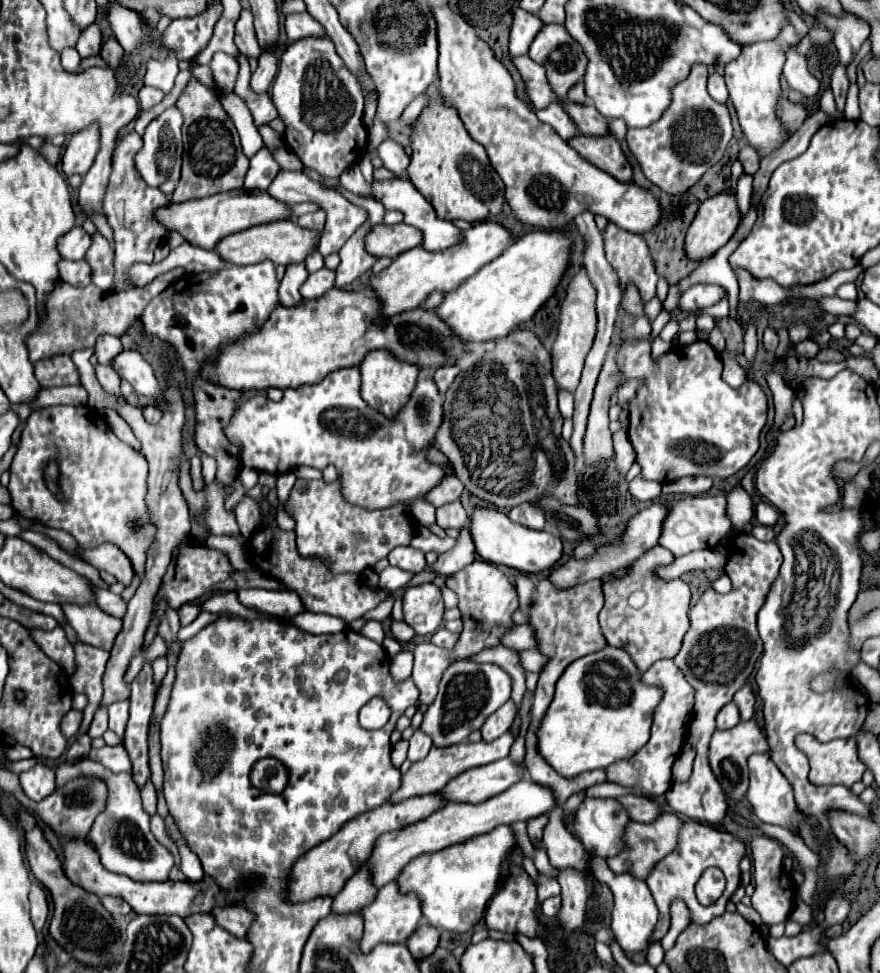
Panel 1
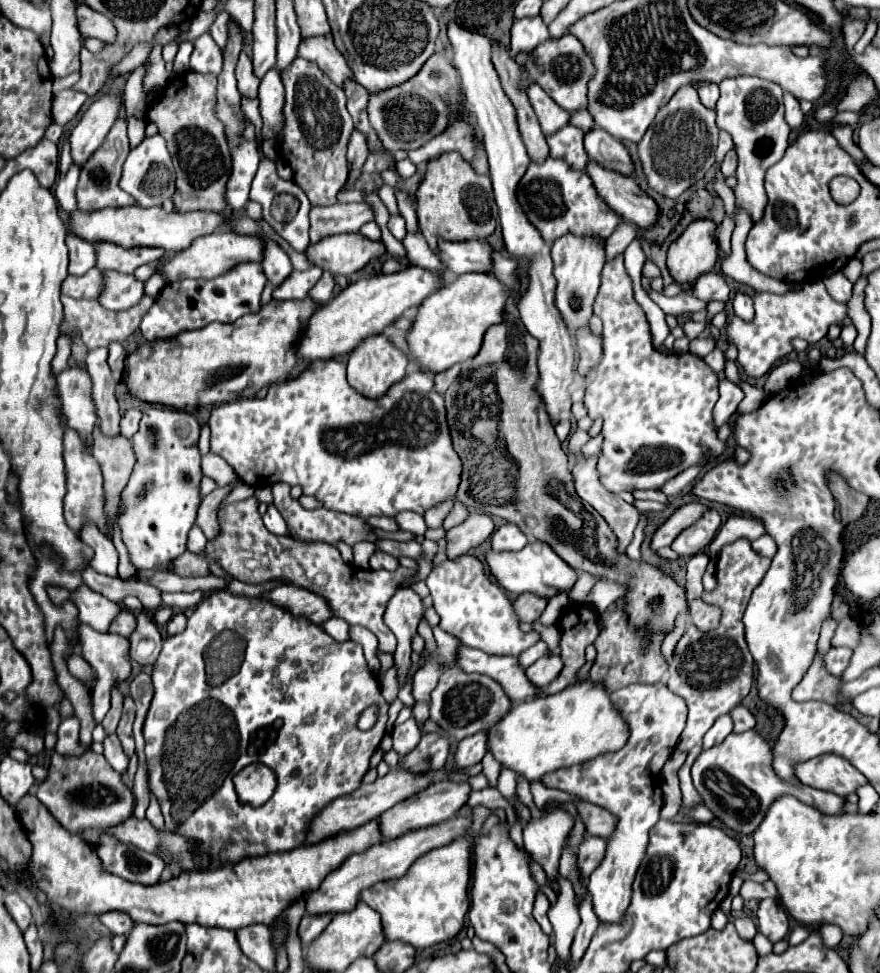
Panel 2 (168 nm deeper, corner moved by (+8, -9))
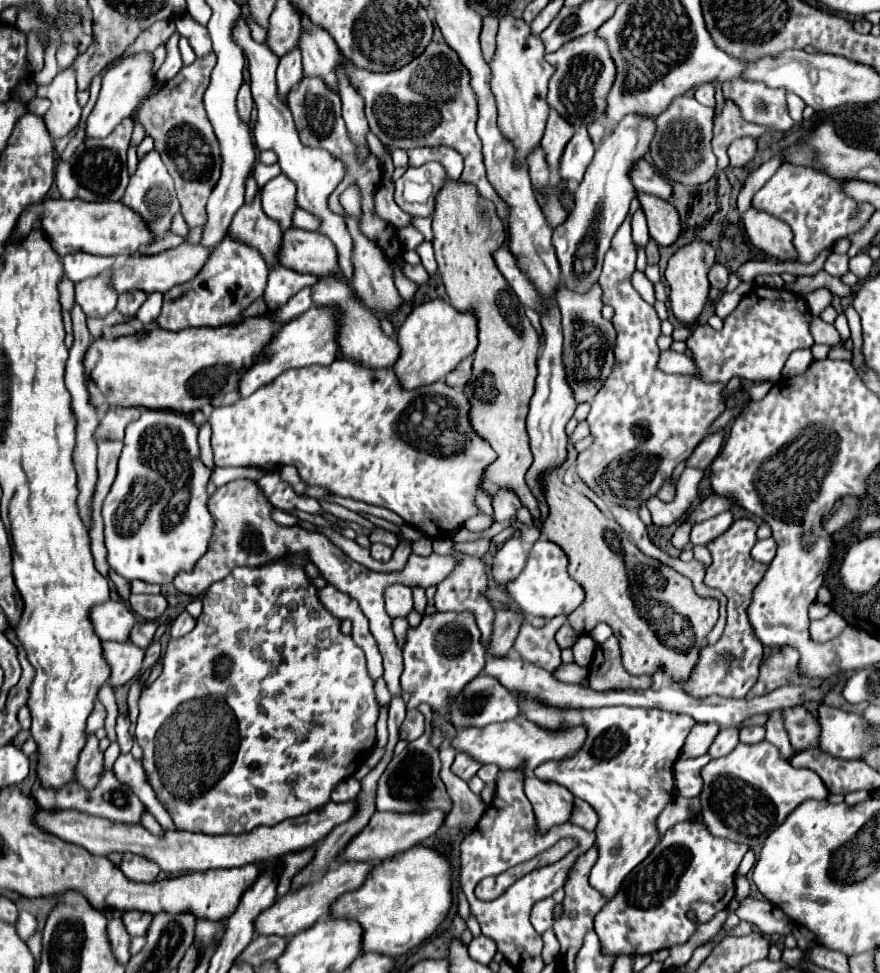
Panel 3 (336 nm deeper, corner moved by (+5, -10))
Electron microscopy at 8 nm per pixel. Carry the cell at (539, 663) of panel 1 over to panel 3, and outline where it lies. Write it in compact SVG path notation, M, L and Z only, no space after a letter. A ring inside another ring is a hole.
M563 663L555 671L555 677L559 677L559 681L565 681L565 683L583 683L587 679L587 667L579 667L577 663L571 663L571 665Z

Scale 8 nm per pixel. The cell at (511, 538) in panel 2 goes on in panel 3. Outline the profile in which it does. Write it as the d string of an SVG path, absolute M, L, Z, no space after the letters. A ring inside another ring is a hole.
M511 537L507 539L495 553L495 559L493 559L493 565L491 565L491 575L493 575L493 581L499 585L499 587L505 587L509 581L513 581L521 569L525 567L525 549L523 549L523 543L519 537Z

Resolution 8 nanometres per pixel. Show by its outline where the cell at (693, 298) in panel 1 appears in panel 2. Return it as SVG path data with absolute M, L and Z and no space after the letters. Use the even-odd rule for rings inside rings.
M708 272L704 276L698 278L692 296L704 302L728 302L728 286L722 274L716 272Z

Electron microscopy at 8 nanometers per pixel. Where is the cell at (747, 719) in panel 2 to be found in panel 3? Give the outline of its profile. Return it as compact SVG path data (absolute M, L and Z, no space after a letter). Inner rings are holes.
M745 727L741 731L741 743L755 745L755 743L761 743L763 739L765 739L765 729L763 727Z

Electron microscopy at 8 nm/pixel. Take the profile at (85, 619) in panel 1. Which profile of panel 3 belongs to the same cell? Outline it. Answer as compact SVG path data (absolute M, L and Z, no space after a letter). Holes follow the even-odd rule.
M105 641L103 643L105 659L111 665L111 677L109 685L123 685L131 679L135 679L141 671L141 663L145 657L145 649L133 645L133 643L115 643Z

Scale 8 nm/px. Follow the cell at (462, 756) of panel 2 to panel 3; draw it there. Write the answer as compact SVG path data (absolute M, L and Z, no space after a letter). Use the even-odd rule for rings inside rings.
M457 753L451 769L453 769L453 773L457 777L461 777L463 781L469 781L471 777L477 775L477 771L481 769L481 765L477 761L471 761L471 757L463 757L463 753Z

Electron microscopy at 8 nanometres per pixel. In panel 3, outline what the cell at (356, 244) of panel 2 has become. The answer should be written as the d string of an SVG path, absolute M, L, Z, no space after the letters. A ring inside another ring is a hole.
M287 229L277 257L283 267L299 273L313 273L317 277L335 273L335 247L317 231Z

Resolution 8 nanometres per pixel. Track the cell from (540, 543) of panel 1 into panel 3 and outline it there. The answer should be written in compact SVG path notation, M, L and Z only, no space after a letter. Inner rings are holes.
M539 539L529 553L525 569L519 573L517 581L511 581L511 585L507 585L507 591L511 593L515 603L521 607L521 611L527 615L543 617L543 619L569 615L575 607L581 605L583 589L579 589L579 583L569 577L567 565L569 565L567 555L557 543Z

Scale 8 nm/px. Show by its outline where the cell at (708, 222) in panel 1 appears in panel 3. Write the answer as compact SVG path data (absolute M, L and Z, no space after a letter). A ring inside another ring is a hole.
M693 241L689 243L687 247L679 249L671 259L669 259L669 265L667 265L667 271L665 271L665 277L667 277L667 283L671 287L671 293L669 293L669 303L671 303L671 311L675 315L677 321L685 323L685 325L693 325L705 303L707 303L707 297L709 297L709 281L707 281L707 273L711 269L711 265L715 263L715 251L711 245L707 243L701 243L701 241Z

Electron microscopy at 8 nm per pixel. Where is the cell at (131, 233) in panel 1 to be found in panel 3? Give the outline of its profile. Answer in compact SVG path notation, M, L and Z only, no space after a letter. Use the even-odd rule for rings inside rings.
M125 119L107 137L85 141L77 147L73 159L59 161L55 169L55 185L63 199L83 199L83 201L121 201L129 175L127 175L127 149L131 141L133 121Z

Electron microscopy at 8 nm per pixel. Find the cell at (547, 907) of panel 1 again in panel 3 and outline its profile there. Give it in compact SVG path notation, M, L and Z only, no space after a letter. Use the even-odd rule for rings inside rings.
M553 897L541 899L539 903L533 905L533 911L531 911L531 923L533 923L533 927L535 927L537 933L543 933L543 931L551 929L555 905L557 905L557 903L553 901Z

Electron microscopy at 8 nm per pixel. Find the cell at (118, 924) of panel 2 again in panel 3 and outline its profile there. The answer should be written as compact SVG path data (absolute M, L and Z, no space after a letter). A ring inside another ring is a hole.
M127 911L123 915L123 923L127 927L127 931L131 933L131 937L135 935L145 935L149 929L153 915L151 913L141 913L141 911Z

